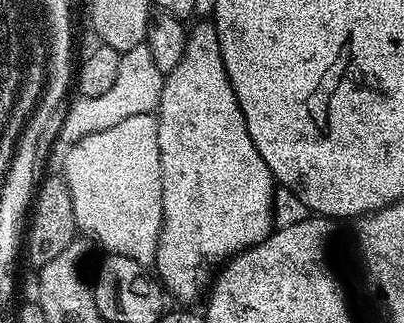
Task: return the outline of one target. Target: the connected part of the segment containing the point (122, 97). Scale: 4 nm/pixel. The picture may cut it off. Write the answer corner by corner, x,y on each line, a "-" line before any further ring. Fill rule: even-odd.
146,44
122,51
112,86
101,92
101,96
72,97
69,105
62,111
63,123
59,126
62,145
72,146
75,142
85,140
85,136
93,136
93,132
105,132
105,128
113,128
113,124
121,124
121,120
129,120
129,116
155,114
161,100
164,77
157,64
153,64
153,54

